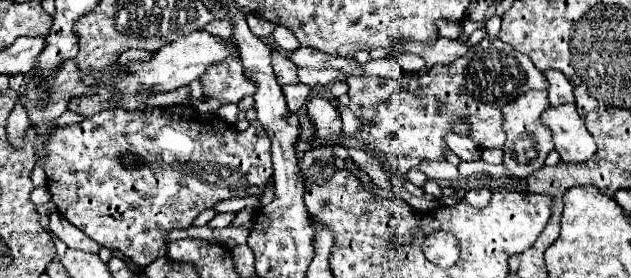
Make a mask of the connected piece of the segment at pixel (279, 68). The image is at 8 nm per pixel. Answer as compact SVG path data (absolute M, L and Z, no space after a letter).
M274 50L274 56L272 56L272 68L274 68L274 74L276 74L276 80L280 86L284 84L298 84L298 74L296 74L296 66L290 64L290 58L288 56L282 56L280 52Z

